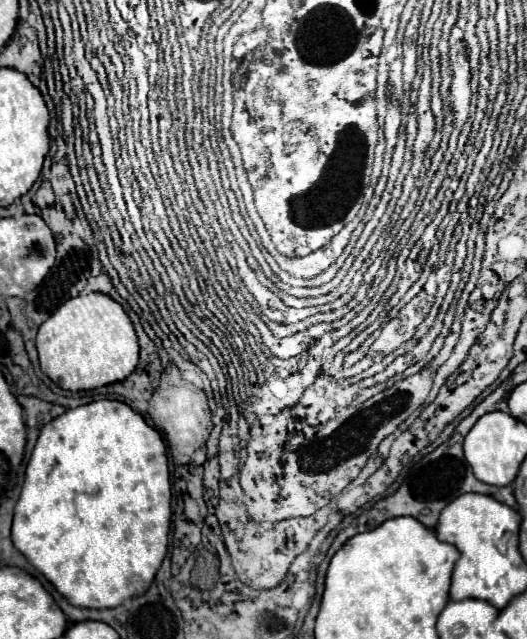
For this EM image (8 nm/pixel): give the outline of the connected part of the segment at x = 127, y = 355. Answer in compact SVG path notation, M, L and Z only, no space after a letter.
M87 293L63 303L37 333L41 371L61 389L87 391L127 379L139 359L139 343L123 307L103 293Z

